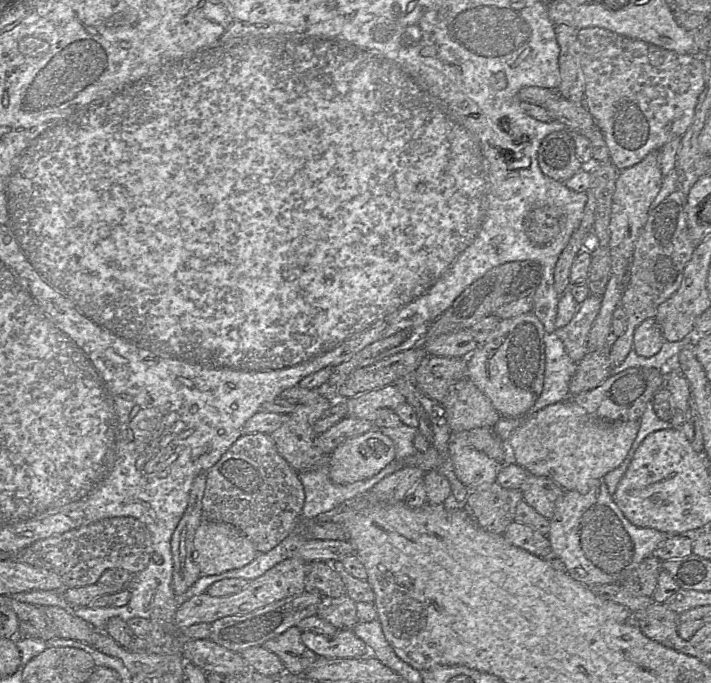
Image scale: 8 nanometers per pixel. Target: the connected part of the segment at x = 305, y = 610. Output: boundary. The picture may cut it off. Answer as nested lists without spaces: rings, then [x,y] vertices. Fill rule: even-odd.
[[[304,591],[300,595],[275,601],[263,608],[254,610],[247,614],[232,615],[220,618],[210,624],[211,629],[209,639],[212,640],[214,643],[223,646],[231,651],[242,653],[247,648],[262,646],[266,641],[279,636],[291,627],[297,626],[301,620],[307,617],[316,616],[318,605],[321,600],[321,595]]]

